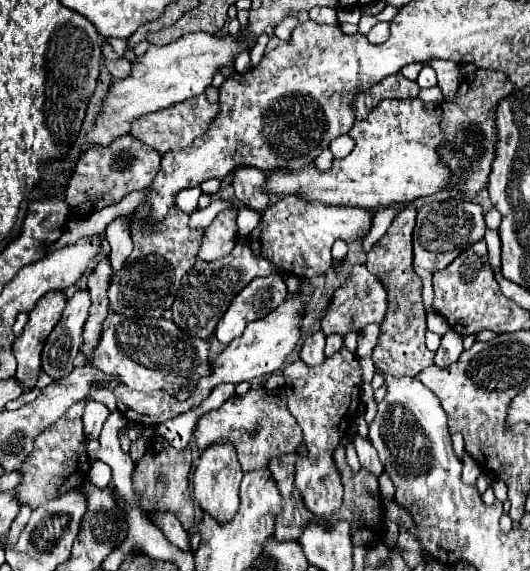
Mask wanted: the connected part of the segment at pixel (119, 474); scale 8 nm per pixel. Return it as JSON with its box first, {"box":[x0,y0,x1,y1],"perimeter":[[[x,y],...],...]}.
{"box":[88,411,138,505],"perimeter":[[[112,411],[98,437],[100,447],[98,451],[88,455],[88,461],[106,463],[112,469],[112,483],[118,489],[118,493],[122,493],[122,497],[126,497],[126,501],[130,501],[132,505],[138,505],[138,499],[134,497],[132,481],[130,481],[130,473],[134,471],[134,461],[130,459],[128,453],[120,449],[120,441],[118,441],[118,429],[126,425],[128,425],[126,417],[122,417],[122,413],[118,411]]]}

